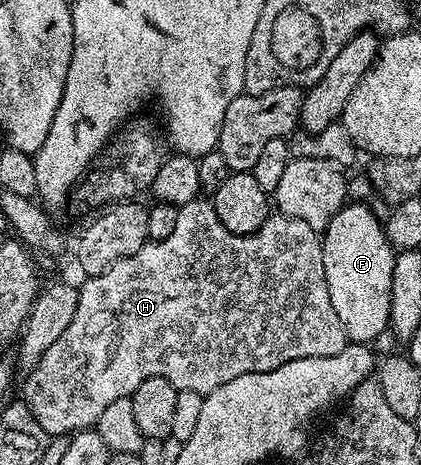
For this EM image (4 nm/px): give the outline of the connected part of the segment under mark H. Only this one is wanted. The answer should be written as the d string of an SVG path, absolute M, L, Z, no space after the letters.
M202 200L191 201L178 209L175 228L172 230L171 236L167 236L167 240L159 240L158 242L148 241L145 247L139 252L135 252L131 256L127 256L123 260L116 262L114 266L107 268L102 274L86 277L84 279L85 283L80 283L79 293L77 295L77 307L75 308L75 316L71 320L71 324L67 324L63 336L59 336L59 340L55 340L55 344L51 344L51 348L47 348L47 352L43 352L43 356L39 360L37 367L28 371L26 377L29 379L25 382L23 401L35 416L35 420L39 422L39 428L43 428L43 432L47 432L50 436L72 436L79 430L88 430L96 427L99 416L103 416L104 410L107 409L109 405L115 404L115 400L132 398L135 391L139 388L139 384L143 384L143 380L147 380L148 378L166 378L178 391L190 390L191 392L199 392L204 396L215 392L215 388L219 388L223 384L228 384L230 380L235 380L235 376L247 376L251 372L271 372L275 368L279 368L279 364L287 364L291 360L303 360L311 356L335 356L339 352L343 352L343 348L347 344L347 339L343 332L343 324L339 324L339 316L335 316L335 308L331 308L331 292L327 292L327 276L323 272L322 235L318 233L318 231L313 230L311 224L303 224L303 220L288 218L286 214L280 212L274 213L269 217L254 234L232 234L231 232L227 232L227 228L223 228L219 216L215 216L212 201L201 201Z

